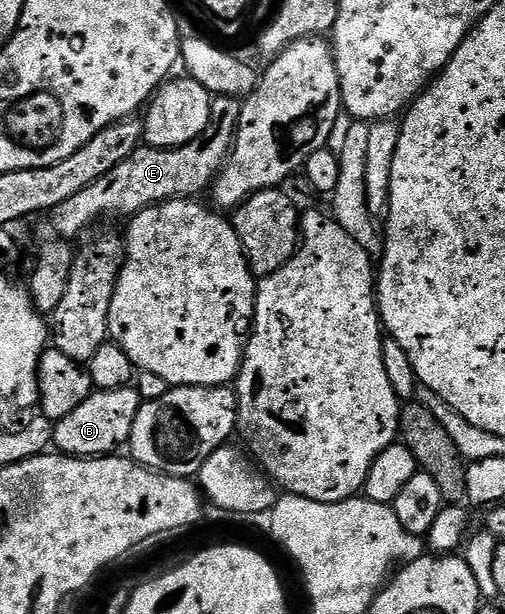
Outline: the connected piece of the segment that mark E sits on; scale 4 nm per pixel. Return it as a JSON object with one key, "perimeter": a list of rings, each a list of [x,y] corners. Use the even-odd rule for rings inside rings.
{"perimeter":[[[214,97],[210,102],[210,122],[208,127],[192,143],[181,145],[179,149],[151,149],[149,147],[139,147],[135,153],[128,155],[120,167],[112,167],[104,179],[96,179],[92,187],[84,187],[84,191],[79,191],[77,195],[72,195],[68,203],[60,203],[60,207],[52,210],[54,217],[53,232],[63,239],[73,239],[85,231],[89,225],[97,223],[101,217],[123,217],[129,218],[135,213],[144,211],[153,205],[159,205],[161,201],[177,201],[179,199],[194,199],[211,188],[214,178],[222,171],[222,166],[226,163],[226,158],[230,155],[230,150],[234,147],[234,135],[238,132],[238,120],[242,114],[242,101],[237,97]]]}

